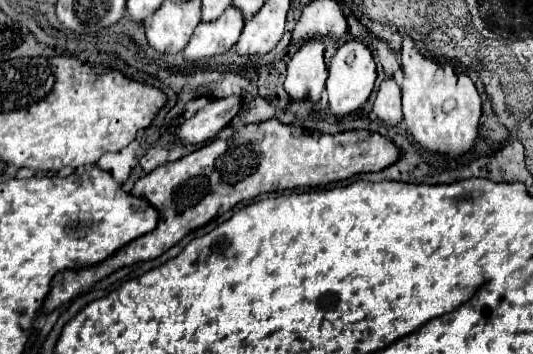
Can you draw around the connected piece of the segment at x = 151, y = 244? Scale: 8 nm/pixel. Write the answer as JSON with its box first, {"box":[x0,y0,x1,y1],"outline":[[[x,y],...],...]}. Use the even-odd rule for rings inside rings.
{"box":[41,120,397,314],"outline":[[[267,120],[261,124],[245,126],[245,130],[235,130],[229,140],[213,140],[203,148],[187,154],[177,162],[163,164],[139,178],[131,190],[133,196],[149,198],[149,202],[159,210],[161,220],[157,228],[149,234],[139,236],[137,240],[119,248],[113,256],[101,262],[103,274],[97,272],[95,266],[87,266],[81,270],[63,270],[57,274],[57,290],[51,284],[51,292],[47,294],[41,314],[49,314],[69,302],[73,296],[81,294],[85,286],[93,286],[99,280],[105,280],[113,272],[123,266],[133,266],[137,262],[153,260],[167,252],[173,244],[177,244],[191,230],[207,224],[215,216],[231,210],[235,204],[253,200],[267,192],[291,190],[291,188],[323,188],[331,182],[347,180],[361,172],[375,172],[387,168],[397,160],[397,148],[393,142],[381,134],[351,130],[341,134],[321,134],[309,132],[299,126],[285,126],[277,120]],[[59,282],[65,282],[59,286]]]}

